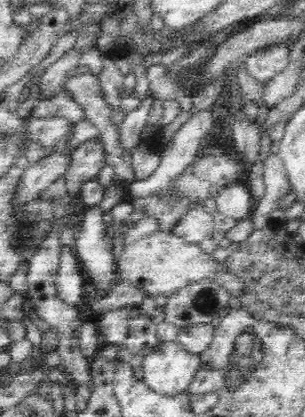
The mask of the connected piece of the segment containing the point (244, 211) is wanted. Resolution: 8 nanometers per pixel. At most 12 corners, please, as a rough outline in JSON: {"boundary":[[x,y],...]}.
{"boundary":[[247,183],[227,187],[215,198],[217,211],[239,220],[250,215]]}

